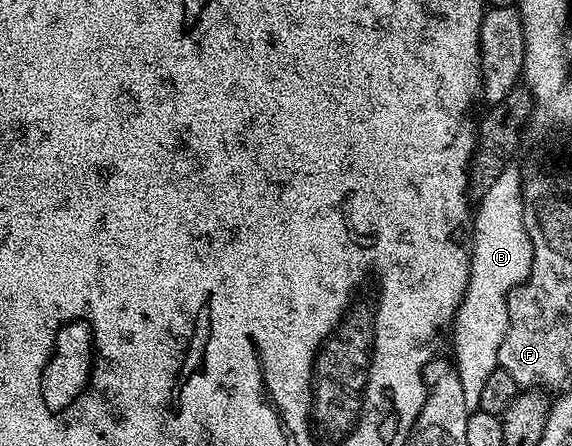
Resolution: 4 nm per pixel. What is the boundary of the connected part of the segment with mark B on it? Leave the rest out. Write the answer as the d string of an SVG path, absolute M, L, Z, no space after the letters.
M503 170L474 208L473 230L469 235L471 272L453 320L453 366L461 377L461 393L471 409L478 408L485 381L499 367L501 341L505 341L507 332L507 294L518 283L526 281L531 271L533 249L531 234L523 224L523 183L518 173L511 170Z

